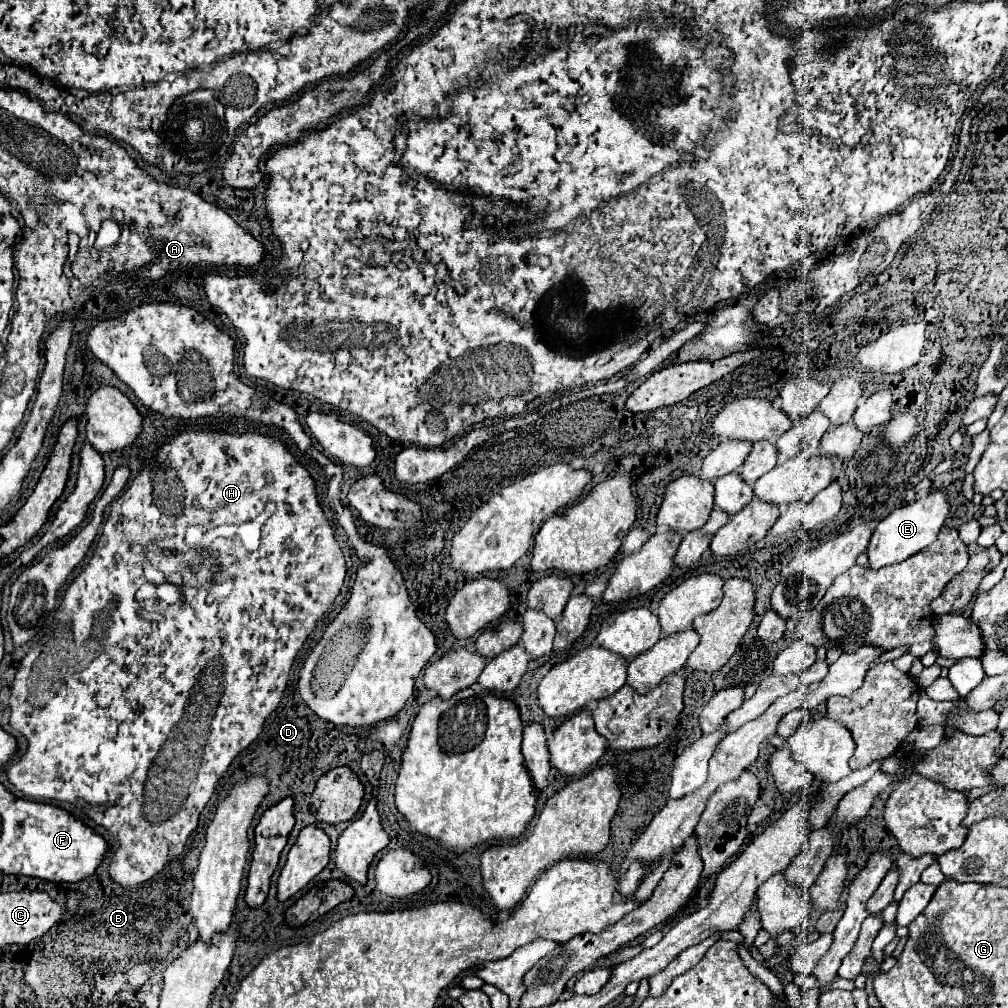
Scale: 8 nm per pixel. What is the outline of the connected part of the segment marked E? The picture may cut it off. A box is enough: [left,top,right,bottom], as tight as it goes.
[868,488,952,570]

